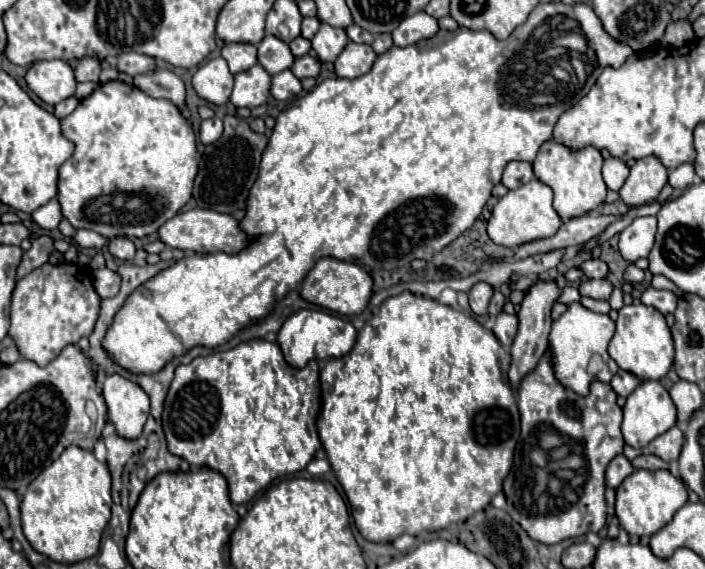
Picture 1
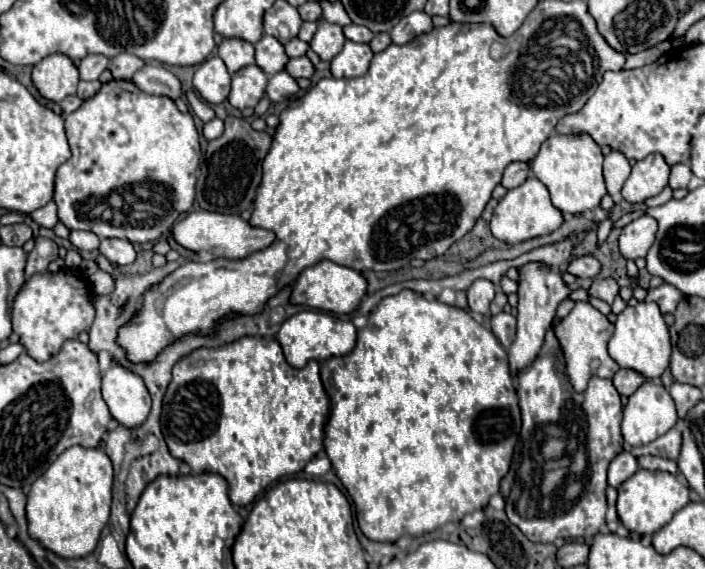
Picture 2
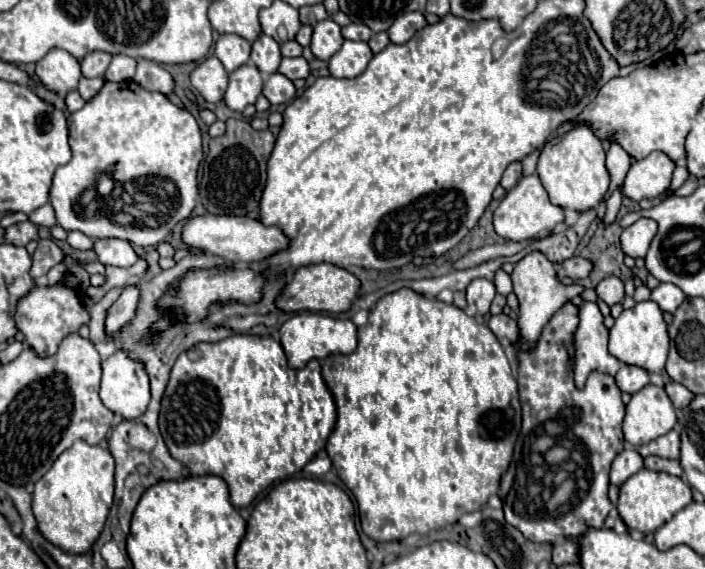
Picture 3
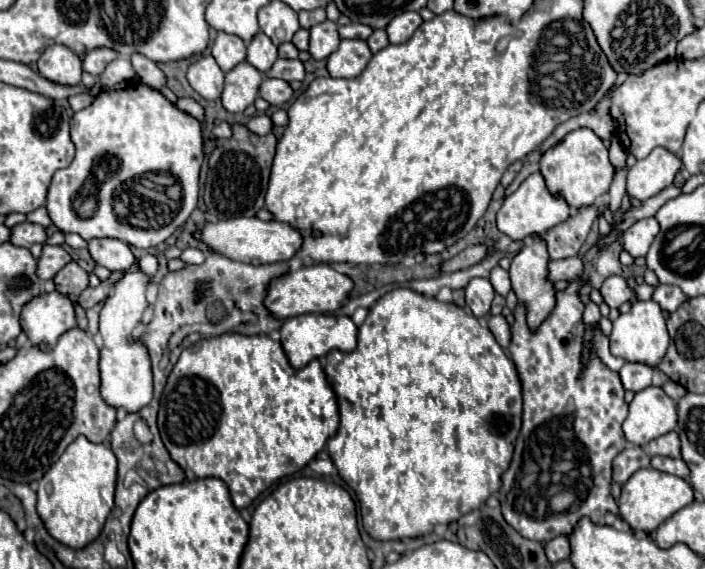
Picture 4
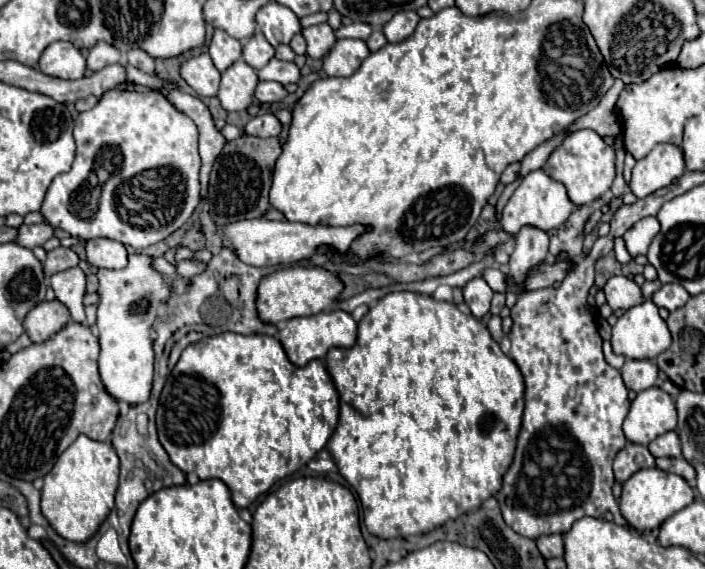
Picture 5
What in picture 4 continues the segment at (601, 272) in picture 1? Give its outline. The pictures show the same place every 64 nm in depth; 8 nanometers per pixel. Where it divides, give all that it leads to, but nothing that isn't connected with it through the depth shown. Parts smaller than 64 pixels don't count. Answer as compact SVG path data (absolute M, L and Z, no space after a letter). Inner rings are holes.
M578 256L574 258L564 258L564 260L550 260L548 262L548 280L558 282L558 280L572 280L578 278L584 270L584 264Z

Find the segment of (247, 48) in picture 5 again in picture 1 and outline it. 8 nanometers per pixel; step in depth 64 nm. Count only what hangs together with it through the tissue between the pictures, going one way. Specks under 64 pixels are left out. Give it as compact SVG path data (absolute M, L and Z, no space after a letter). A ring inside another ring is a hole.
M264 36L264 40L258 44L258 64L262 64L270 76L290 68L292 62L294 62L294 56L288 44L282 42L280 38Z

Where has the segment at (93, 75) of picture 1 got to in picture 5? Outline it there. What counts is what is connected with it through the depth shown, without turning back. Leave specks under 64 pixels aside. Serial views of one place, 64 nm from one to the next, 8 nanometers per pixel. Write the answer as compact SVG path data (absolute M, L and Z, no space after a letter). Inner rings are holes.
M98 42L90 50L86 62L88 62L88 68L96 72L96 70L102 70L102 68L106 68L110 64L118 64L120 58L122 58L122 54L120 54L120 50L116 46L112 46L108 42Z

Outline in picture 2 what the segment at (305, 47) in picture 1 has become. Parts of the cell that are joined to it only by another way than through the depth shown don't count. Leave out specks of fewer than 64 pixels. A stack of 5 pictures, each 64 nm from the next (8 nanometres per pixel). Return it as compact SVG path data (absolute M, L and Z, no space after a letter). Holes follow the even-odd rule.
M292 38L292 40L284 46L284 50L286 50L288 56L304 56L306 50L308 50L308 44L302 42L300 38Z

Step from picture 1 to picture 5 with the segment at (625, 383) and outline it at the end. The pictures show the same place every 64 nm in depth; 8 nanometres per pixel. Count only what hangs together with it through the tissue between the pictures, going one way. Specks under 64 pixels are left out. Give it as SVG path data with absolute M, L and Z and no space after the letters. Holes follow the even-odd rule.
M626 360L620 372L626 386L634 392L652 388L658 378L658 366L652 360Z

